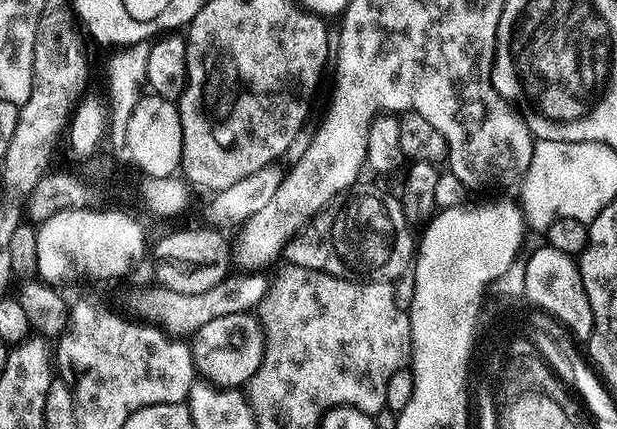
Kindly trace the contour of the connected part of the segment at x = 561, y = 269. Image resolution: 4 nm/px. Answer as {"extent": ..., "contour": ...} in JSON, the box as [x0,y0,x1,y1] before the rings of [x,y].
{"extent":[524,246,593,342],"contour":[[[542,246],[528,253],[524,276],[524,299],[529,299],[535,307],[542,308],[547,315],[554,316],[566,328],[566,333],[574,332],[581,342],[588,341],[593,332],[593,315],[591,302],[587,302],[587,290],[583,290],[580,263],[574,257],[563,254],[563,250]]]}

